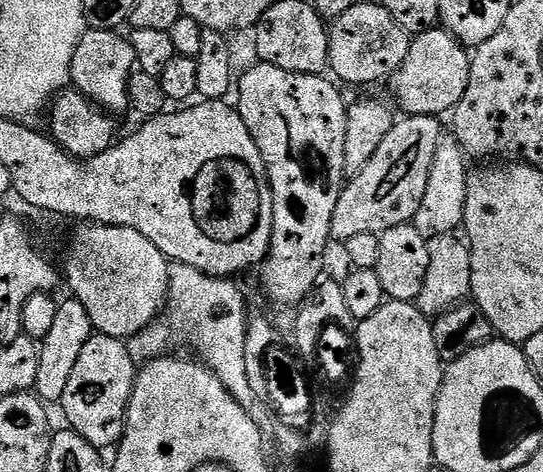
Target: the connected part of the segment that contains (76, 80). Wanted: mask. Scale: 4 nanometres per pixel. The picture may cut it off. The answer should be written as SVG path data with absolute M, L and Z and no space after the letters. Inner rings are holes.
M88 30L80 38L72 54L70 84L107 114L131 111L128 82L130 75L136 70L136 65L129 39L122 35L121 31Z

